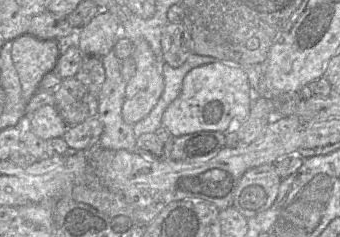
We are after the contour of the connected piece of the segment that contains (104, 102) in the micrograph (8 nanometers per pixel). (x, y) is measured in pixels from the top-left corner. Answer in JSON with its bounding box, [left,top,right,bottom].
[98,50,137,150]

